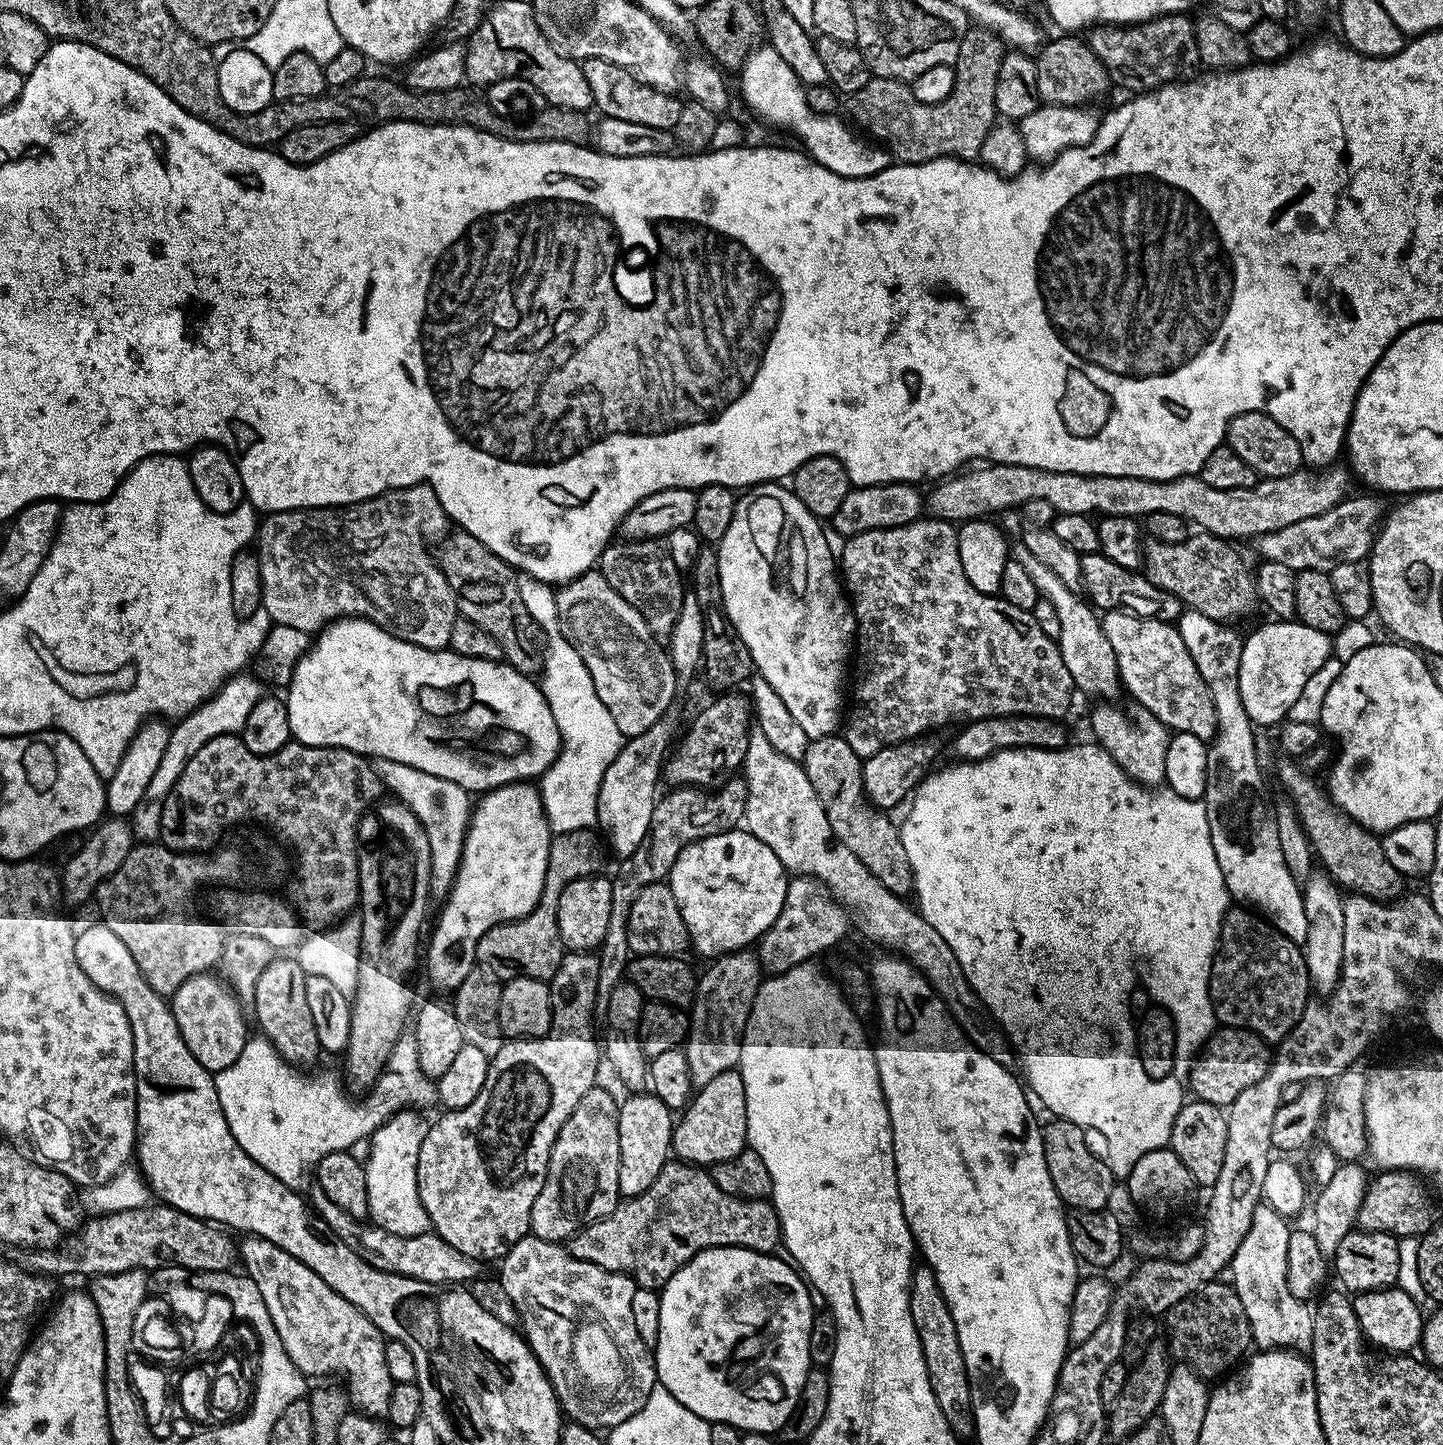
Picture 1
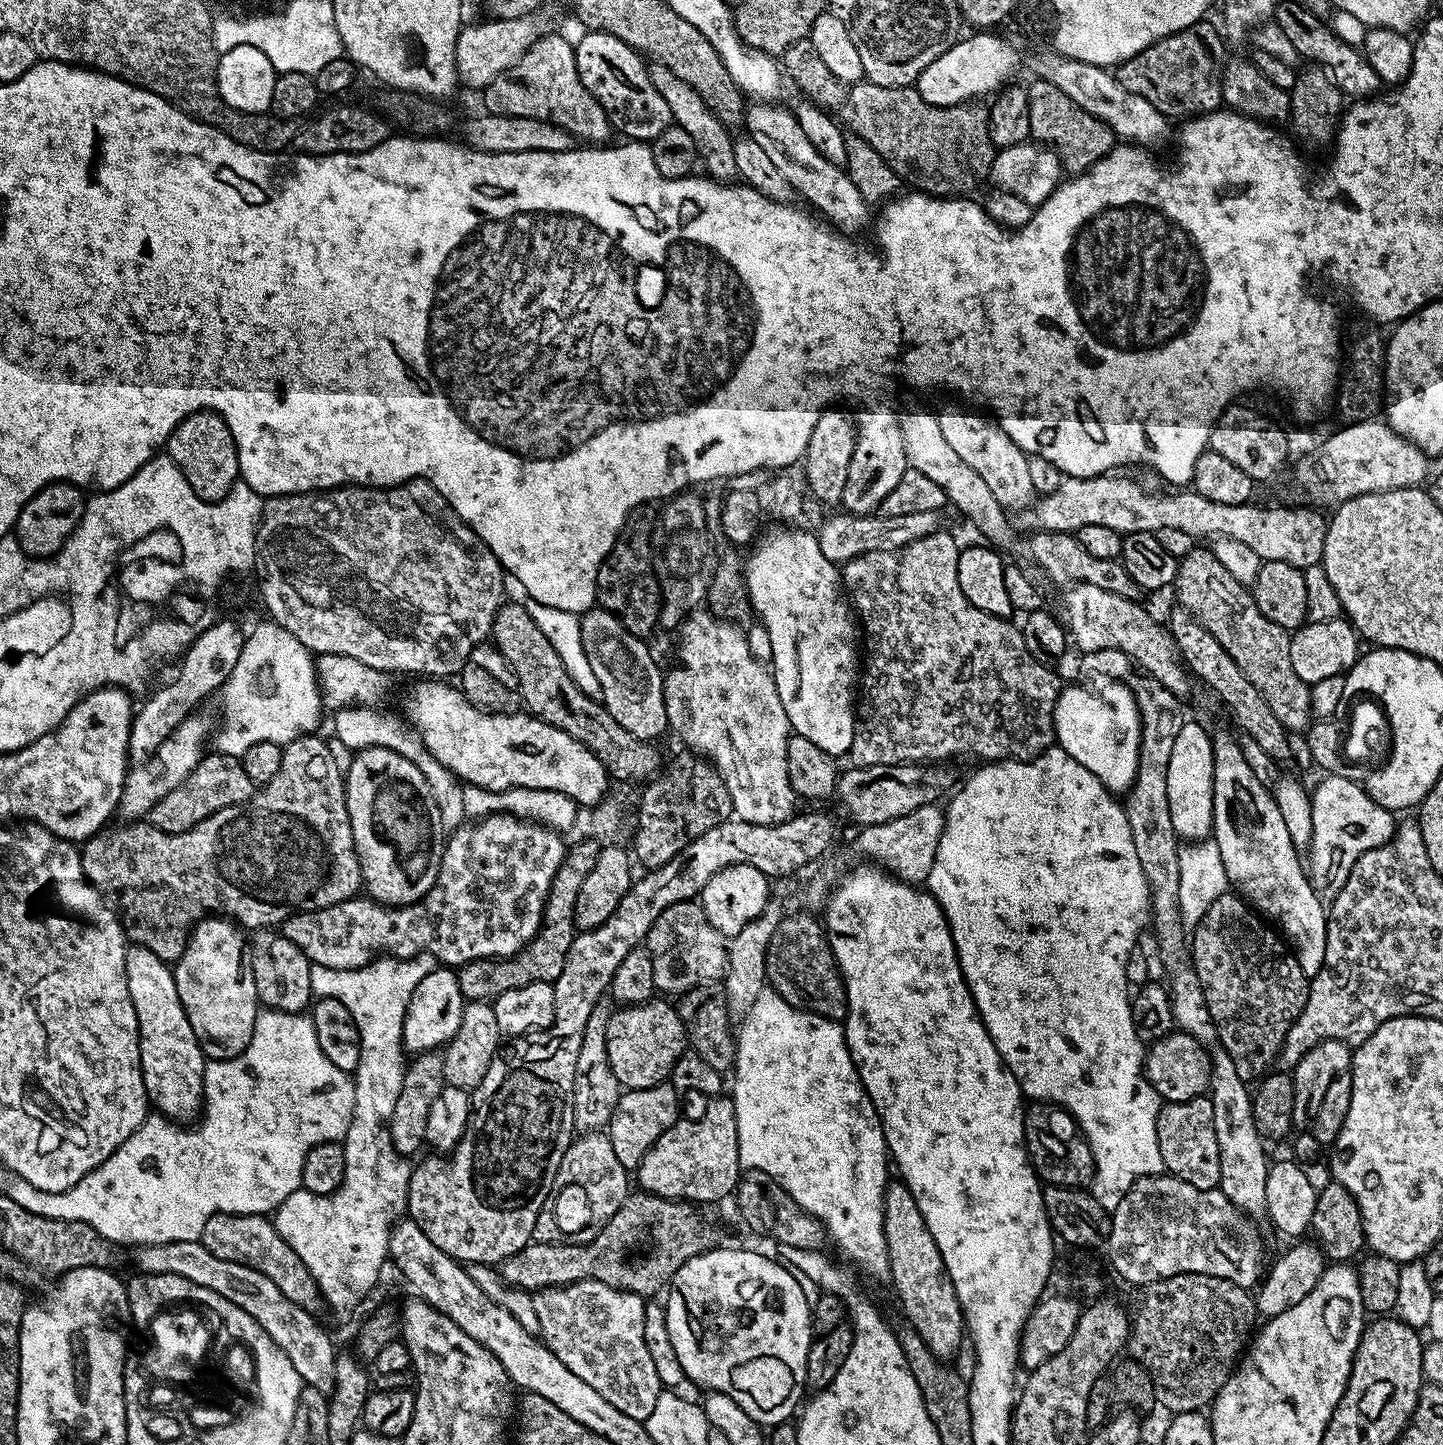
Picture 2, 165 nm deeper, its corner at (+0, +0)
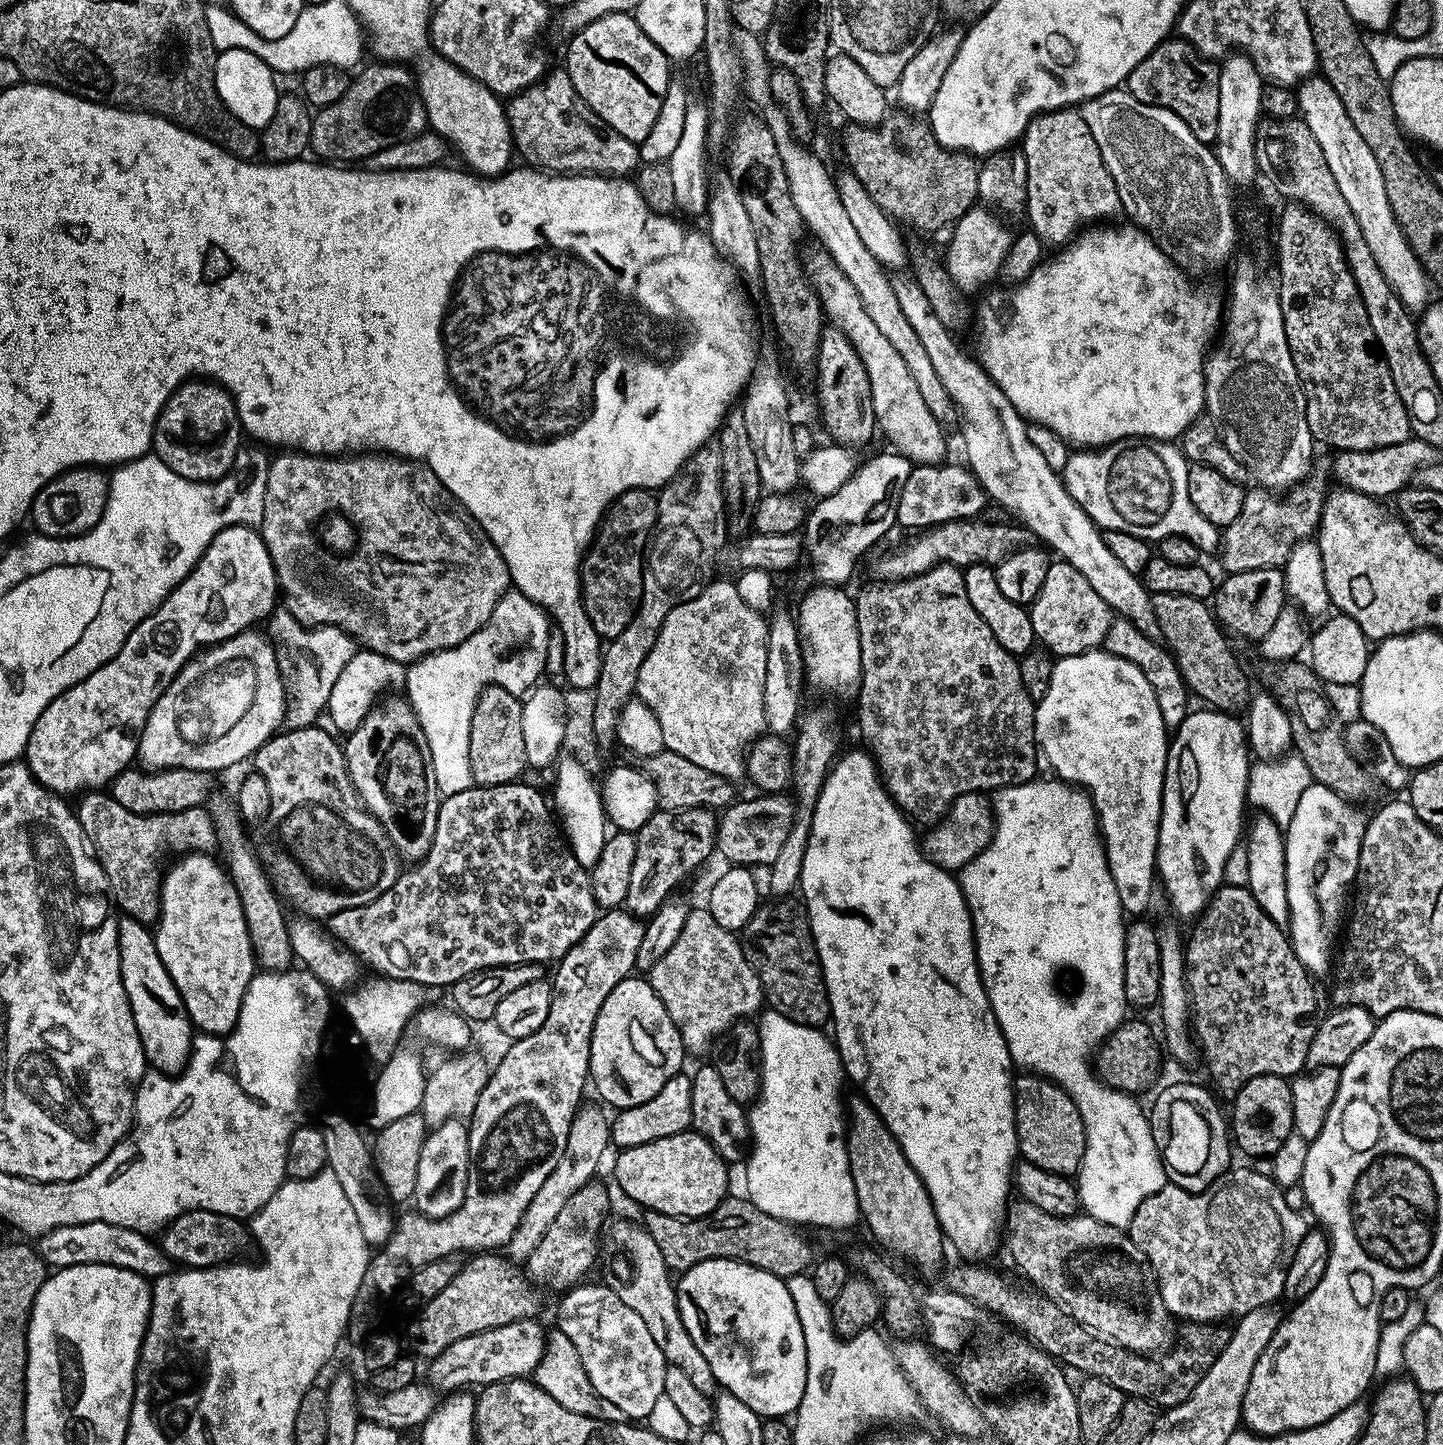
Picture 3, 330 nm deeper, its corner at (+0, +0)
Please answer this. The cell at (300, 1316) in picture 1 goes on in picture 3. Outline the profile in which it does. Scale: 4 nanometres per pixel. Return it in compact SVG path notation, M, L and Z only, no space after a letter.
M201 1208L181 1212L169 1224L164 1225L159 1236L160 1251L164 1252L169 1260L181 1260L181 1265L190 1268L214 1268L218 1264L235 1261L239 1257L236 1255L246 1251L248 1244L250 1245L250 1232L243 1219L214 1214Z

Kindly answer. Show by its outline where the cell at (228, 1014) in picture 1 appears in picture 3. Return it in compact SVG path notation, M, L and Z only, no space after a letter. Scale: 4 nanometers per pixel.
M184 854L177 859L180 861L178 861L169 872L167 869L167 871L163 873L160 881L160 918L154 925L154 935L156 937L158 958L162 958L162 966L166 966L166 970L174 982L174 986L180 991L180 997L188 1011L189 1020L192 1021L193 1025L195 1025L201 1033L223 1036L231 1032L232 1027L238 1022L238 1014L242 1006L242 998L246 994L246 986L252 981L252 977L257 971L258 965L255 956L252 955L252 943L250 942L250 934L246 930L246 918L242 914L242 902L238 898L238 890L234 886L232 879L228 877L227 871L225 871L219 863L216 865L215 862L211 860L212 858L213 857L208 854Z

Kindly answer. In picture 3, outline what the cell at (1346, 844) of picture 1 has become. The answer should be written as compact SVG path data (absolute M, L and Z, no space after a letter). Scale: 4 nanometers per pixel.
M1155 594L1152 596L1152 609L1163 643L1175 658L1189 693L1193 697L1201 696L1208 703L1205 705L1221 712L1243 713L1250 699L1248 680L1228 645L1229 637L1221 628L1213 609L1205 601L1186 594Z

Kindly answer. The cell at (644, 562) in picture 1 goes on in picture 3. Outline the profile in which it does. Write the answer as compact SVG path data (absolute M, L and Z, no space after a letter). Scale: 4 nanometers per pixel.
M631 488L609 506L600 519L600 527L592 537L588 551L584 553L584 561L580 563L580 597L584 600L584 613L590 618L590 626L594 626L596 633L605 641L616 640L618 634L630 626L630 618L634 618L638 610L644 593L646 549L655 527L656 496L646 488Z

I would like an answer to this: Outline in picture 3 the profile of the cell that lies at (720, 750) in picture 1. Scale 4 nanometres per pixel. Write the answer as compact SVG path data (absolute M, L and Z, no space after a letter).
M687 808L681 812L657 810L635 833L634 870L630 873L630 890L626 890L623 907L637 918L653 916L672 892L716 846L718 816L711 808Z

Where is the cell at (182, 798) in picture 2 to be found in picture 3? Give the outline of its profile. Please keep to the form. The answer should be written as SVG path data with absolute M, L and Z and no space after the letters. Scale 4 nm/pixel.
M129 766L112 779L110 794L114 802L118 802L118 806L126 806L126 810L134 814L143 816L170 814L205 805L214 792L212 780L214 776L211 772L199 772L185 768L141 770L139 767Z

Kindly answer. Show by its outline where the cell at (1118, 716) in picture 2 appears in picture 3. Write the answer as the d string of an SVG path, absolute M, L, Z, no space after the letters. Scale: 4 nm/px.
M1103 650L1059 657L1054 666L1054 674L1050 674L1050 686L1046 690L1046 694L1036 704L1036 742L1043 759L1045 756L1049 766L1056 771L1053 773L1065 784L1079 786L1092 799L1092 805L1095 806L1098 817L1100 839L1110 866L1110 878L1114 878L1114 886L1118 890L1118 902L1124 907L1125 913L1147 913L1144 911L1152 904L1152 880L1154 884L1158 876L1156 851L1158 850L1158 834L1160 833L1160 811L1164 797L1164 771L1168 761L1170 730L1162 722L1162 710L1158 710L1158 698L1154 698L1154 690L1150 690L1150 682L1146 682L1146 674L1142 674L1142 670L1138 670L1138 666L1134 666L1134 662L1126 662L1126 658L1118 658Z

